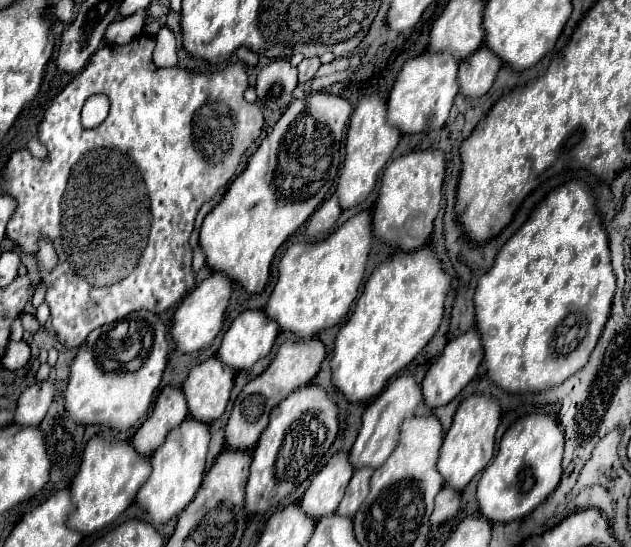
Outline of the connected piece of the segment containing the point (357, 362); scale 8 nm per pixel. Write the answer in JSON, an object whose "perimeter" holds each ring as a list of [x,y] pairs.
{"perimeter":[[[422,247],[412,253],[396,253],[392,259],[384,261],[372,271],[354,307],[354,313],[336,335],[334,355],[330,361],[332,383],[350,403],[374,399],[378,393],[382,393],[390,377],[396,375],[400,369],[404,369],[424,349],[424,345],[432,339],[442,321],[448,287],[450,279],[430,247]]]}

